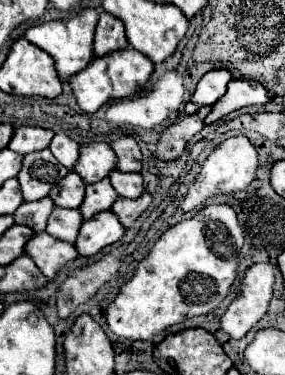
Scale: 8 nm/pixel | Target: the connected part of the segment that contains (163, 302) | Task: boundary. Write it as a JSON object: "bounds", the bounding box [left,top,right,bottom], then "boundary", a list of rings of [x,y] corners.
{"bounds":[108,204,244,340],"boundary":[[[226,204],[204,206],[190,220],[172,226],[108,306],[108,328],[128,340],[152,340],[174,324],[216,310],[236,280],[242,244],[244,234],[240,222],[232,206]]]}

